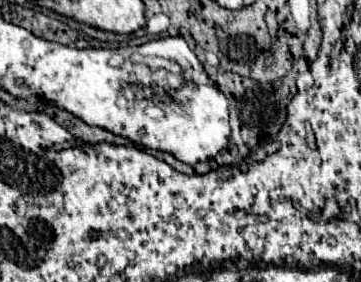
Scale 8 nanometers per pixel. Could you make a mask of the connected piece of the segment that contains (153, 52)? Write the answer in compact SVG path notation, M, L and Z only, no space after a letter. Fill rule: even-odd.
M169 36L163 40L153 40L149 44L145 44L143 48L137 50L143 56L161 56L161 58L169 58L175 60L179 66L191 66L197 72L203 72L201 62L197 60L197 56L193 54L193 50L187 46L187 42L181 36Z

